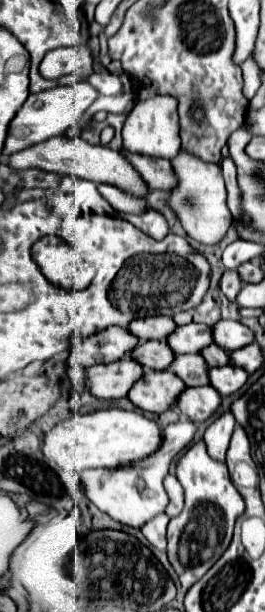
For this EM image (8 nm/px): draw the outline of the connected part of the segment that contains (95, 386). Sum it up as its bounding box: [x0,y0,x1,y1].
[87,356,145,398]

